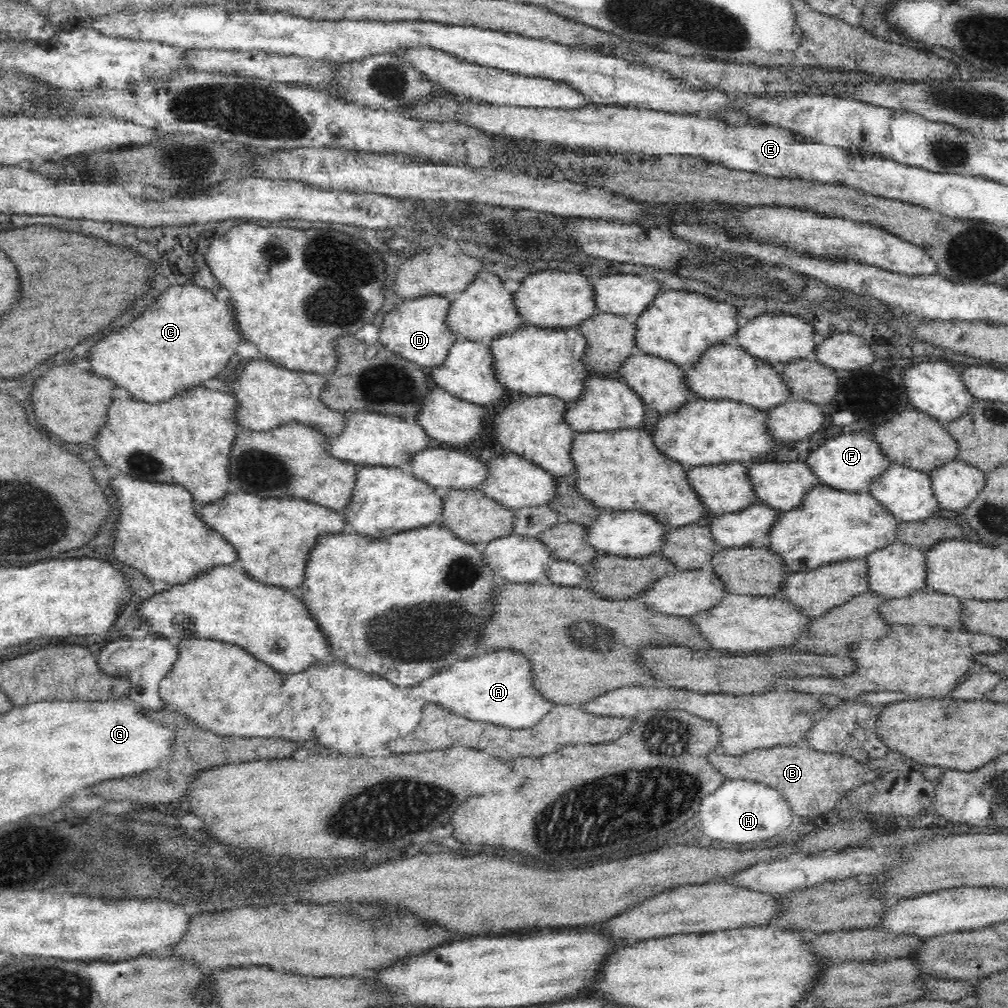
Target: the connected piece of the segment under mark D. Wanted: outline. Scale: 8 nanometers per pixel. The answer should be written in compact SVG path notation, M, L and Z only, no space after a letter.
M450 294L418 296L414 300L399 301L396 308L384 315L384 321L379 328L378 344L424 368L434 368L442 364L451 345L456 341L446 327L446 313L454 300L455 295Z

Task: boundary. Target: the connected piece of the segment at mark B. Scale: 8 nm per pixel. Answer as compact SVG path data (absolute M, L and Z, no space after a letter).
M778 745L772 748L756 748L746 754L740 756L724 755L719 751L712 751L708 754L709 764L717 770L719 774L722 774L727 780L750 780L758 783L762 783L765 786L778 790L787 804L791 808L791 812L794 816L820 816L820 814L826 814L836 808L838 800L841 800L848 792L851 792L854 788L857 788L863 783L874 781L877 777L880 777L883 772L880 769L872 769L867 766L866 763L860 763L852 757L842 757L837 754L820 752L814 749L810 749L805 745Z

